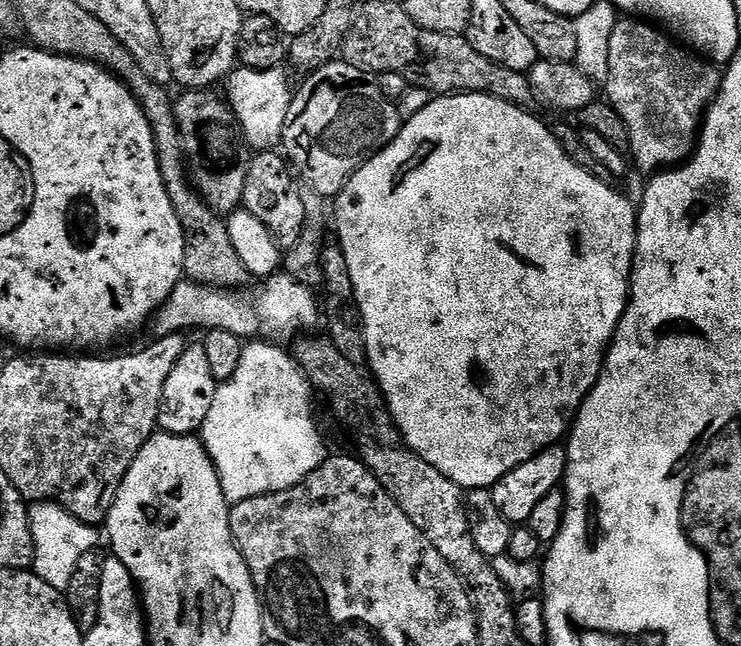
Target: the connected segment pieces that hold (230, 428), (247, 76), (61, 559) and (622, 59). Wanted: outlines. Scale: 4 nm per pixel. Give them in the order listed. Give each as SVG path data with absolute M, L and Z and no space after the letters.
M248 342L241 350L241 362L224 383L217 387L214 402L210 406L210 414L206 414L206 422L198 433L203 440L204 448L216 467L218 478L222 480L222 494L227 497L240 498L253 491L248 481L248 472L240 468L244 464L244 456L252 460L256 456L256 428L252 424L244 425L244 420L264 420L264 485L265 492L290 490L290 486L298 486L326 458L324 440L320 437L320 428L312 417L312 396L314 389L308 383L299 364L291 355L288 356L272 342Z
M237 66L226 77L228 105L238 118L248 146L253 151L271 151L283 139L284 122L294 95L293 85L288 85L288 76L284 71L283 67L262 69Z
M36 502L28 509L28 517L32 523L32 533L34 534L34 562L31 571L36 573L46 586L54 586L54 590L60 593L67 593L70 586L70 578L74 575L78 561L82 559L82 554L93 551L97 547L96 543L102 540L95 527L84 524L78 518L74 518L62 506L51 502Z
M622 18L616 24L609 43L609 65L606 87L607 103L616 109L630 132L630 156L647 174L655 174L679 166L695 151L704 113L713 97L720 91L721 71L709 61L697 58L683 47L677 46L663 31L651 23Z

